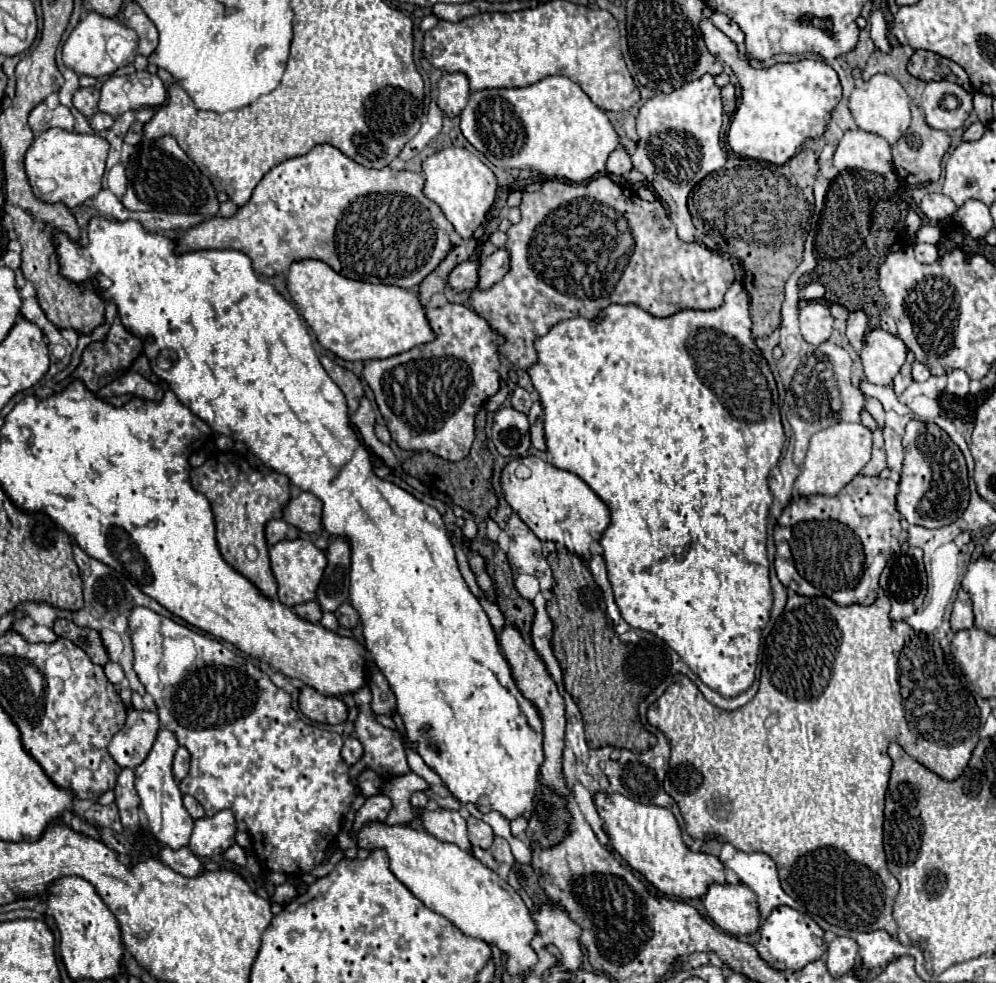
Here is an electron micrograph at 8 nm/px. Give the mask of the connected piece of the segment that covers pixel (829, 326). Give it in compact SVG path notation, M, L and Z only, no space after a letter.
M807 301L801 307L799 315L801 335L811 345L825 343L833 333L833 317L829 313L829 307L825 307L819 301Z

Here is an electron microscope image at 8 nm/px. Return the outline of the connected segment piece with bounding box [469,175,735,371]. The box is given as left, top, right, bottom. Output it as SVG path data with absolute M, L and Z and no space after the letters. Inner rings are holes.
M607 175L593 177L589 183L547 181L539 191L525 193L519 205L521 223L511 225L507 233L493 233L483 245L483 255L505 247L509 251L509 271L487 291L471 291L469 303L475 313L489 321L489 325L507 341L499 347L517 369L527 371L537 363L533 341L553 325L573 317L597 319L597 315L613 305L637 305L655 317L669 317L681 309L717 309L723 305L723 295L735 281L733 265L727 257L707 249L701 243L683 243L677 239L671 219L661 201L645 201L631 189L621 189Z

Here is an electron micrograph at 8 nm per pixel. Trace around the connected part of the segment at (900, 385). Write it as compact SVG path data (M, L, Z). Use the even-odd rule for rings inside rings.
M909 351L905 365L903 365L901 371L897 373L897 377L893 379L893 385L895 385L895 393L897 393L897 395L901 395L901 393L913 383L913 379L911 379L911 363L913 363L913 353Z

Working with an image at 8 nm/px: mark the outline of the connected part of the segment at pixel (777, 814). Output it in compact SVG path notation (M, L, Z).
M791 595L783 615L775 625L775 631L771 631L771 635L765 639L761 683L759 683L757 695L753 697L753 701L749 701L749 705L731 713L717 709L701 695L701 691L685 675L674 675L673 683L667 687L667 691L649 707L647 721L655 725L659 731L663 731L671 743L669 773L663 785L665 785L665 791L677 801L679 811L685 819L685 831L693 839L699 839L699 841L717 839L721 843L731 843L733 847L745 853L757 853L757 851L769 853L769 857L773 857L779 869L781 887L785 889L785 893L789 893L789 897L793 897L797 903L805 905L805 909L811 915L819 915L827 923L837 925L841 929L851 929L851 931L857 919L857 923L885 929L893 937L897 937L897 925L895 925L895 919L891 917L891 909L899 891L899 881L887 871L885 851L883 851L883 805L885 805L885 791L887 791L887 775L891 771L887 747L891 741L899 741L903 749L917 749L917 761L923 767L927 767L941 779L953 781L967 767L971 753L979 741L980 711L975 705L971 691L947 669L939 641L931 635L929 645L923 645L919 635L907 623L891 621L889 599L885 595L879 595L877 601L867 607L863 605L841 607L833 603L829 597Z

